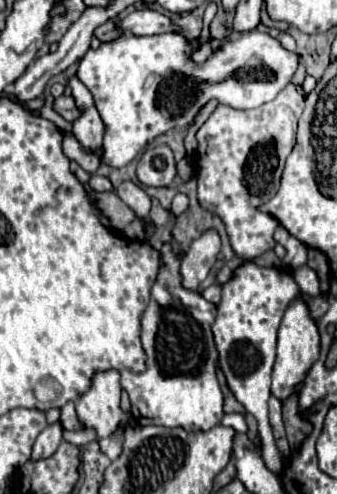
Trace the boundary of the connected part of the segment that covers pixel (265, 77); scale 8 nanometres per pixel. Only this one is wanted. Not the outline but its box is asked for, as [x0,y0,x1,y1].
[76,30,298,168]

